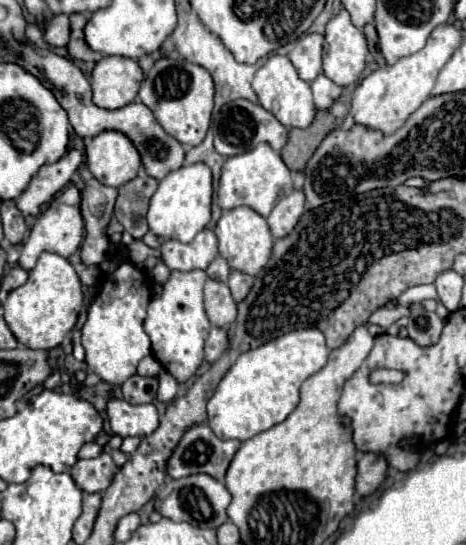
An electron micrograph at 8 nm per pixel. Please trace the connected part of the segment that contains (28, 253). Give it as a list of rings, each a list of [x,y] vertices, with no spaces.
[[[72,184],[58,200],[54,200],[54,204],[36,220],[36,224],[30,230],[30,236],[26,240],[26,244],[22,246],[20,252],[20,268],[24,268],[26,272],[30,272],[36,266],[36,260],[42,252],[54,252],[60,254],[62,258],[70,258],[72,254],[78,252],[80,242],[84,236],[84,222],[82,222],[82,214],[80,214],[80,190]]]

